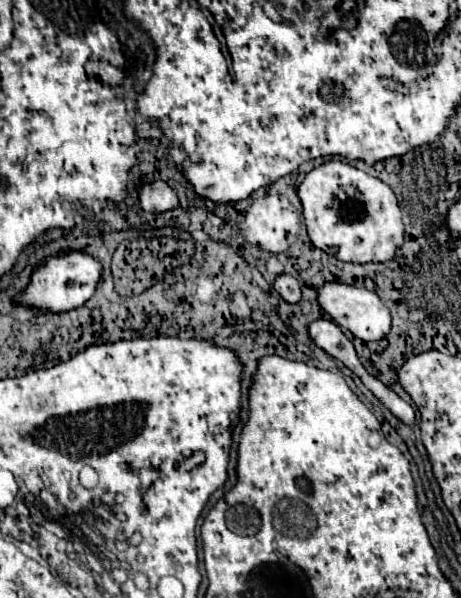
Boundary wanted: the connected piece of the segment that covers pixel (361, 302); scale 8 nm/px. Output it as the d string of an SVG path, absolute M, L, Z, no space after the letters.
M325 283L319 289L317 295L319 307L341 327L349 329L355 337L363 339L363 341L379 341L383 339L389 329L391 329L391 315L389 309L383 305L383 301L369 289L359 289L353 285L345 285L345 283Z

